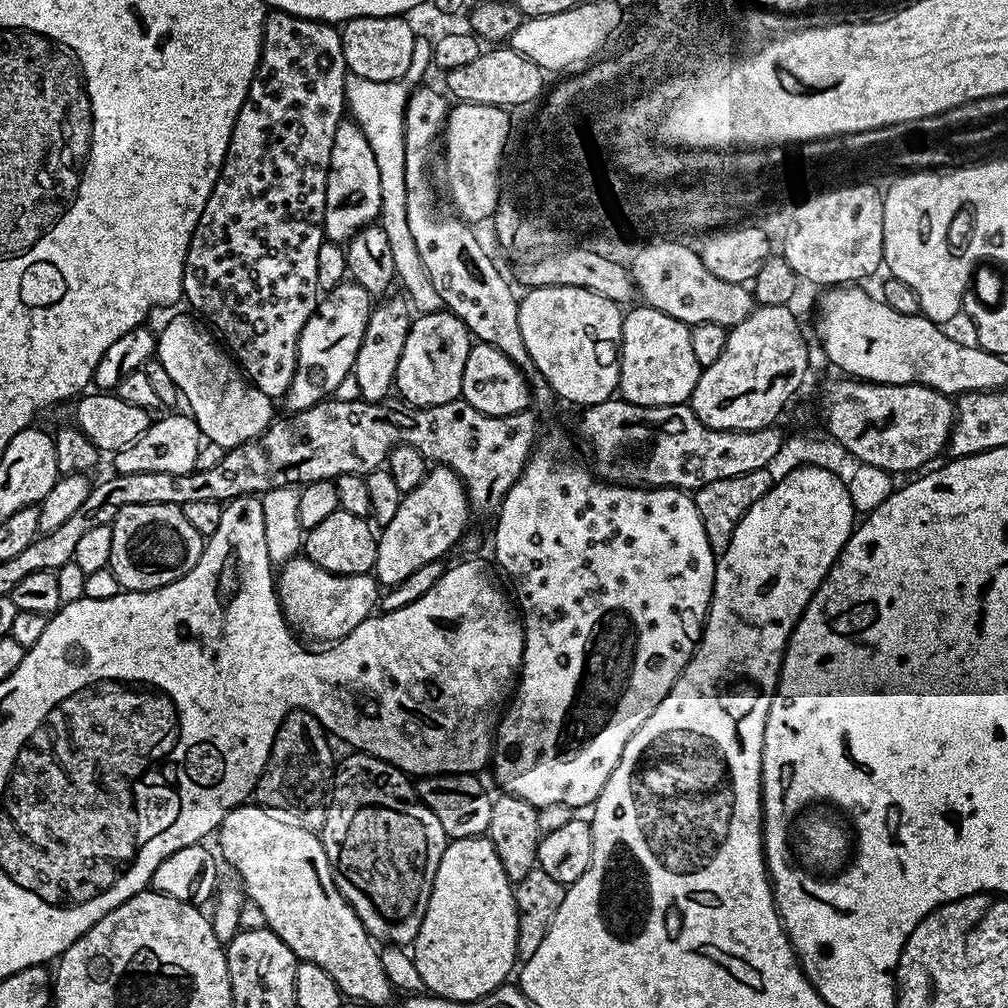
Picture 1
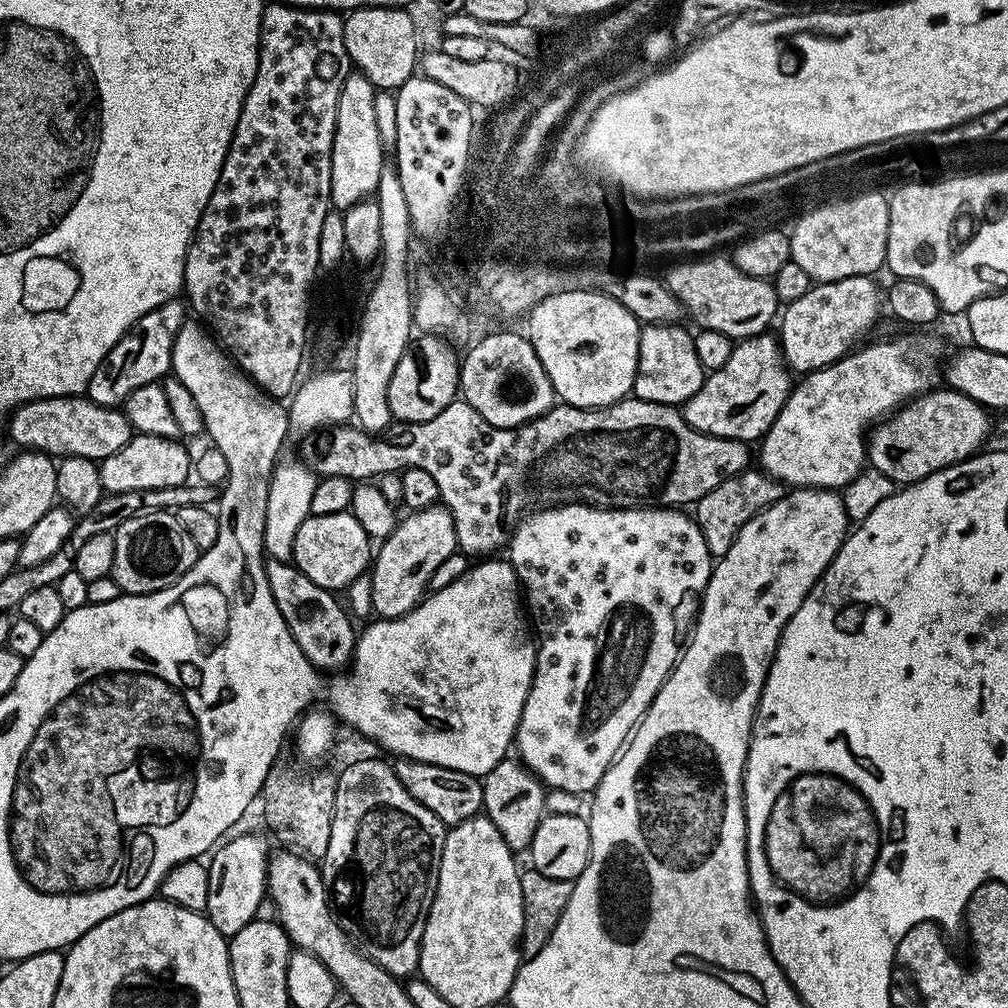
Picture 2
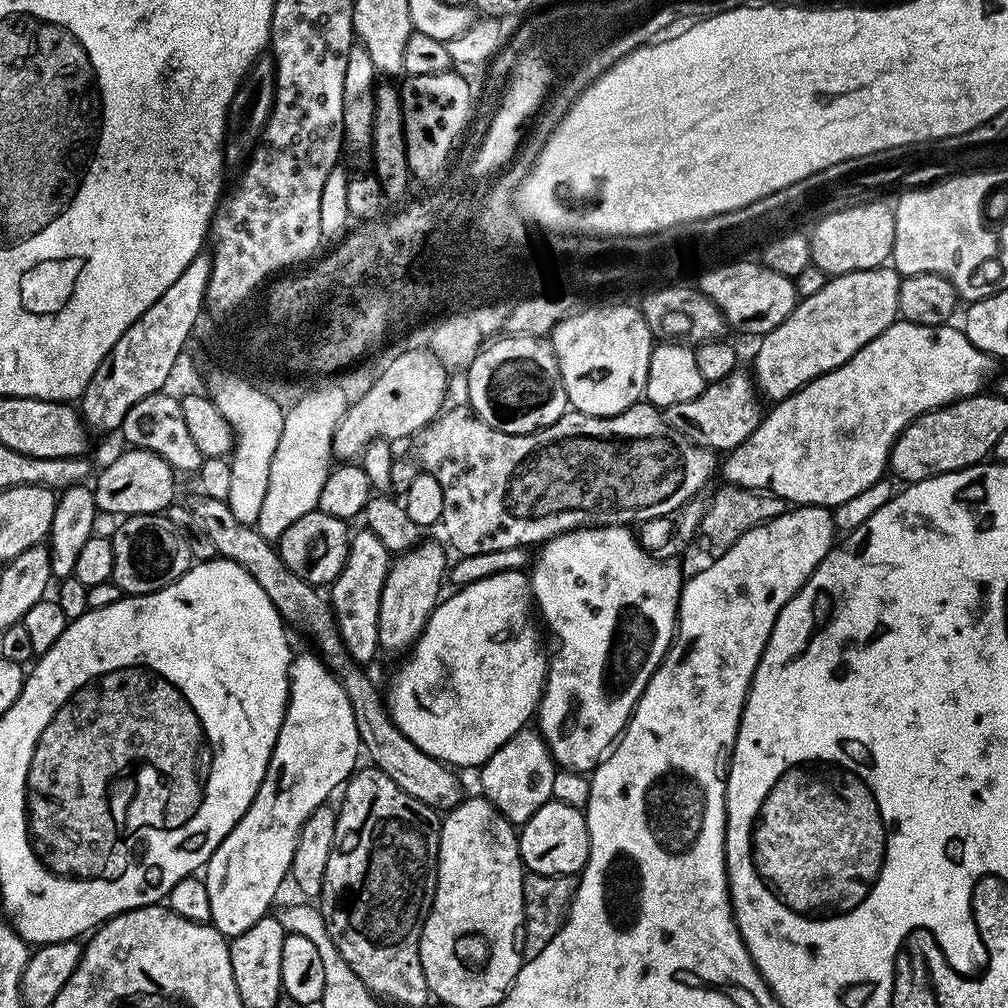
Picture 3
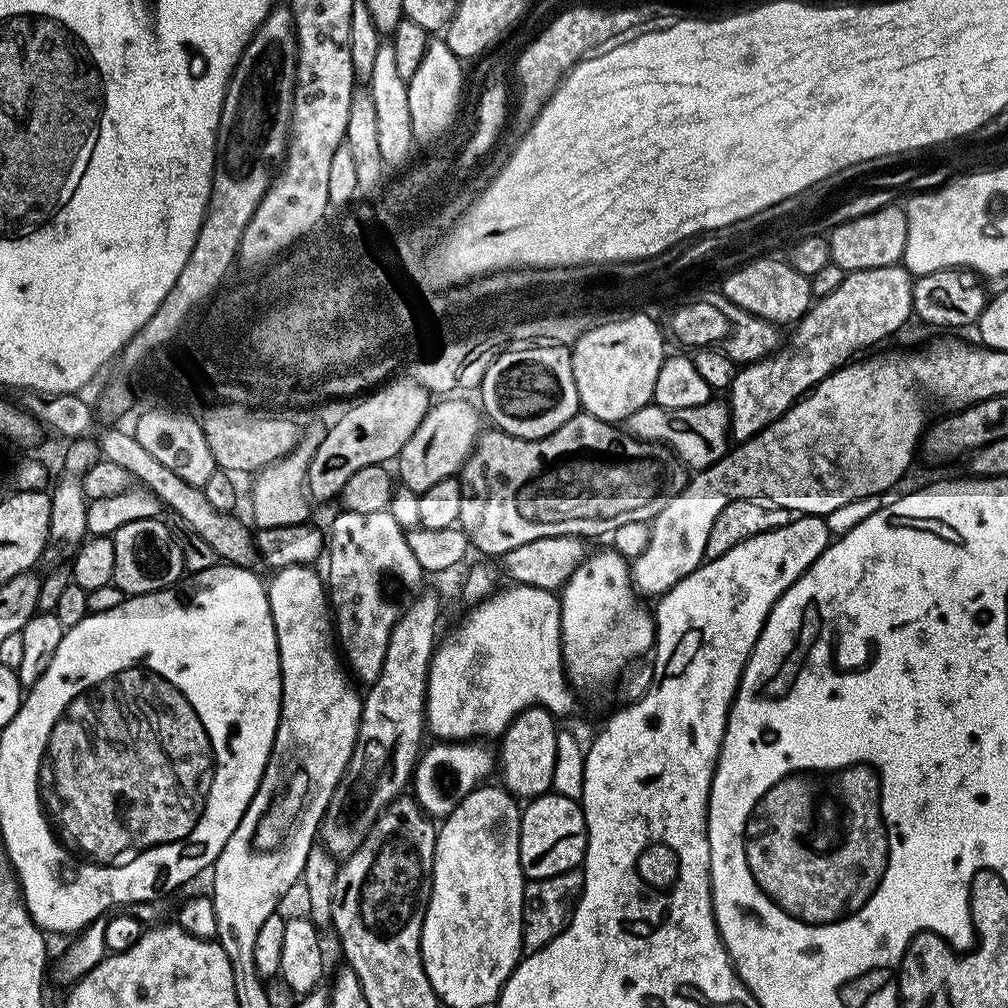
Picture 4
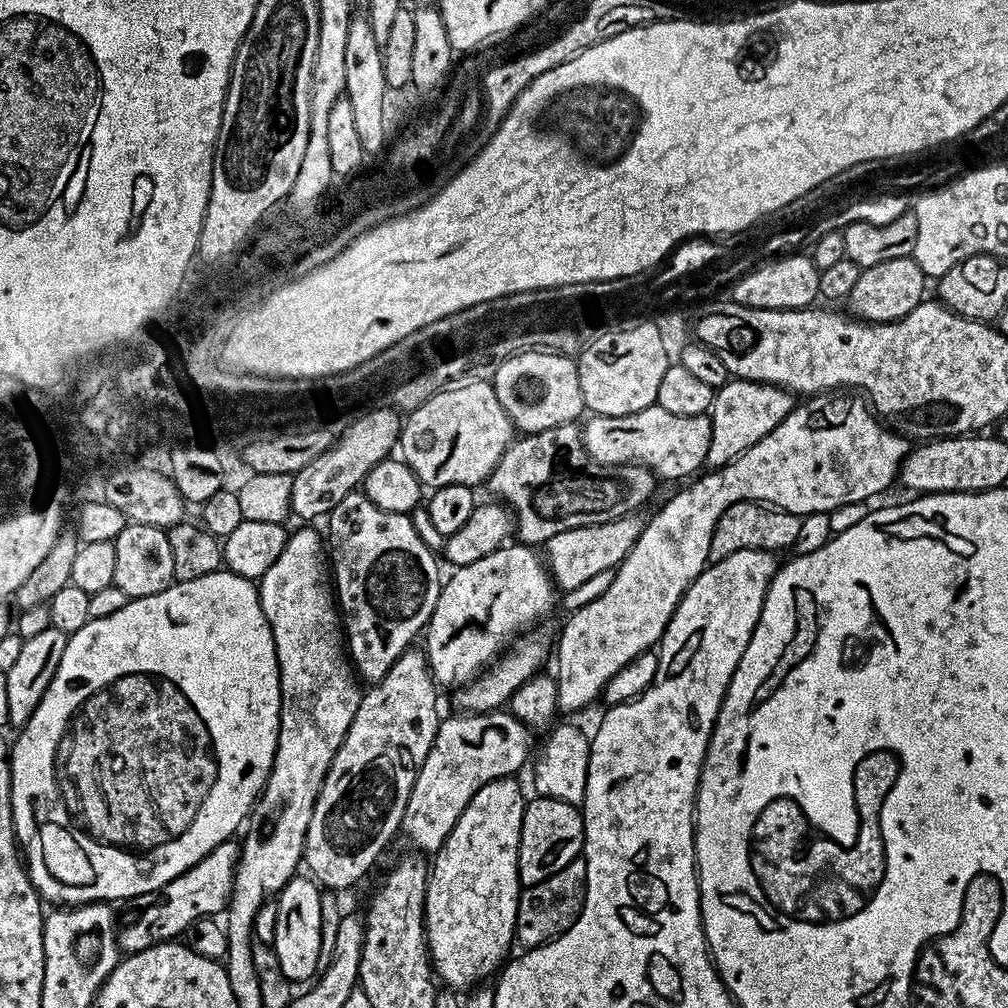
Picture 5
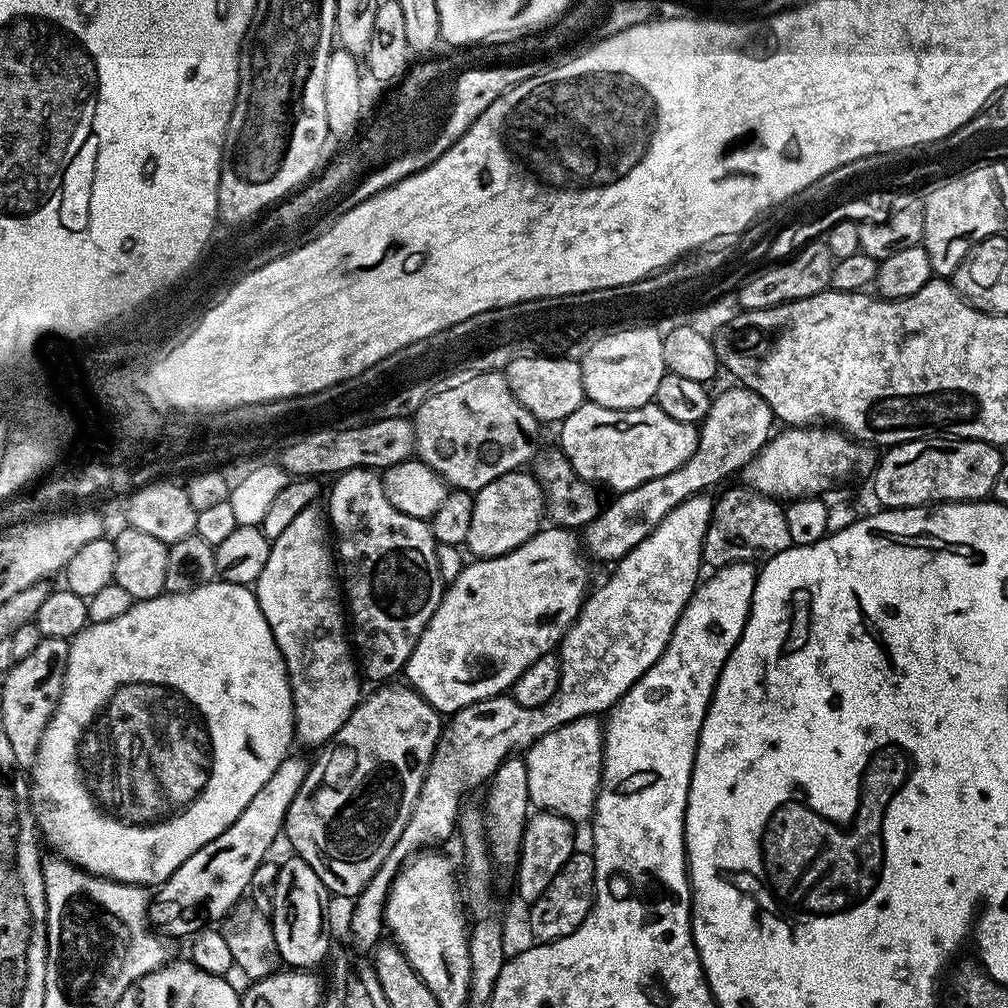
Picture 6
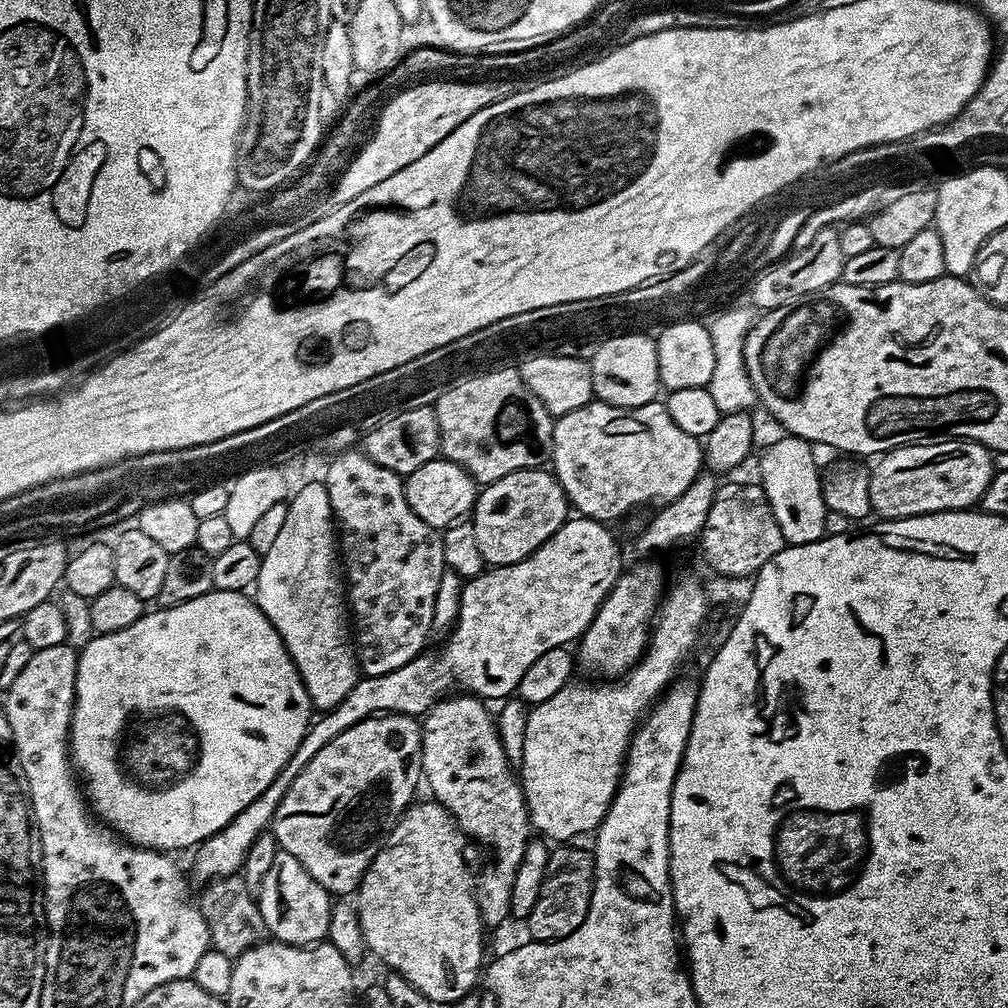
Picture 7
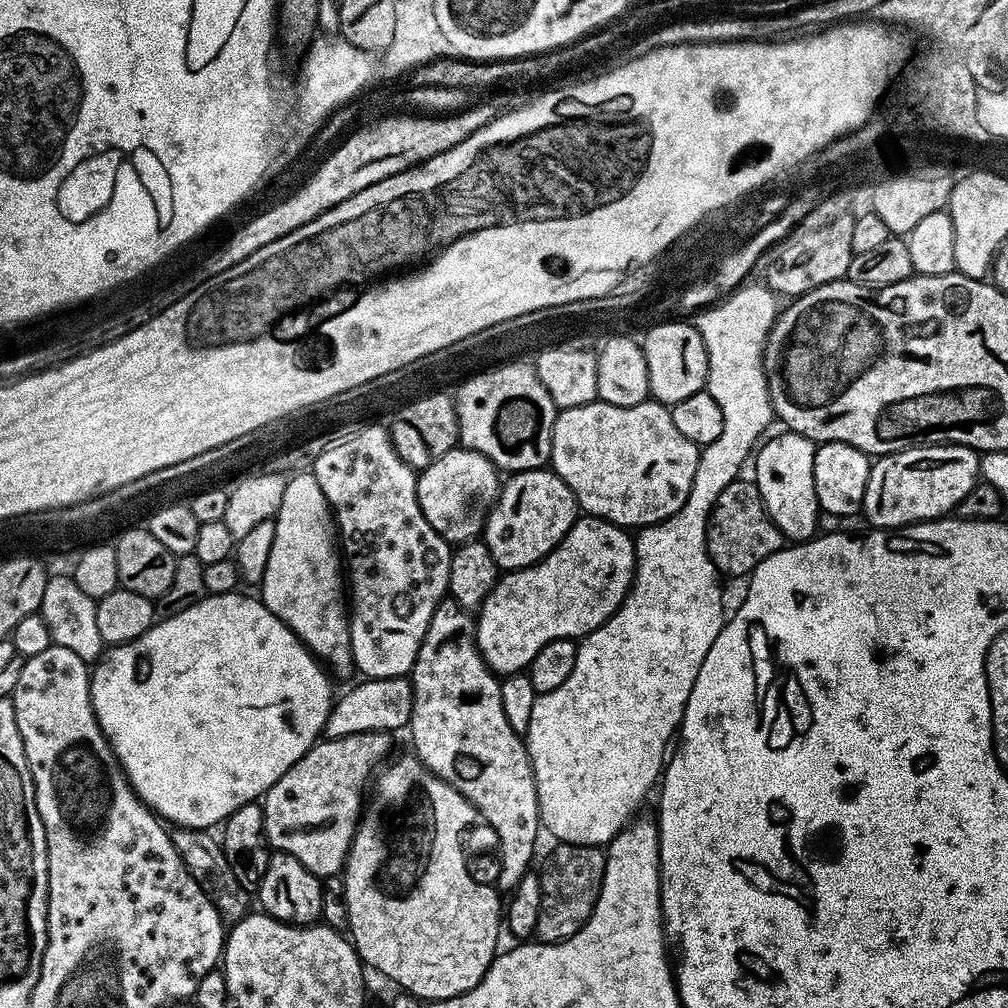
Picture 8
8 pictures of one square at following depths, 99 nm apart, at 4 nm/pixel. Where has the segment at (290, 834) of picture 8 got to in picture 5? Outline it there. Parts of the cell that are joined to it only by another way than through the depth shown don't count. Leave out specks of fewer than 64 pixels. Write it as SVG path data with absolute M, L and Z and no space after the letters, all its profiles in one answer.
M413 646L406 649L405 652L400 655L398 662L394 662L394 666L390 666L386 678L382 678L376 684L371 685L371 687L361 695L358 714L354 714L354 722L350 722L350 730L346 734L342 746L338 746L338 754L334 754L334 762L326 774L326 778L322 782L322 790L314 802L314 810L310 814L310 824L306 830L303 863L306 865L306 868L308 864L309 870L307 869L307 871L311 873L325 889L341 890L340 888L348 888L351 884L358 883L359 880L375 866L376 859L383 854L384 847L395 838L396 832L398 836L398 833L401 831L404 822L406 802L410 798L410 790L418 778L418 770L422 766L422 762L426 762L426 754L430 754L430 746L434 742L436 731L442 719L442 713L436 709L436 692L438 693L438 685L432 678L432 671L428 668L427 655L425 655L419 647Z

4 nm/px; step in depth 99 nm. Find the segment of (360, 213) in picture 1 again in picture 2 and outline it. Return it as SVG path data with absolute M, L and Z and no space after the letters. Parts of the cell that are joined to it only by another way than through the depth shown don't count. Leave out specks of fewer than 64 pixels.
M349 71L342 82L342 94L338 94L338 110L334 126L334 146L330 158L331 207L343 210L354 206L359 200L367 200L375 193L379 175L386 167L386 145L378 134L376 97L378 90L366 78L366 74Z

